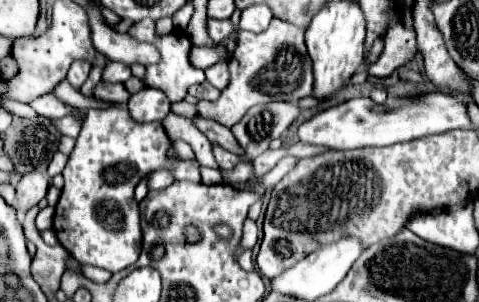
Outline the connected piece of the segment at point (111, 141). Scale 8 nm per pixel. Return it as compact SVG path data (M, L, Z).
M125 106L107 108L105 112L87 112L85 126L81 128L77 144L63 170L65 186L53 218L53 230L59 242L77 262L99 266L109 272L119 272L137 262L142 251L142 230L139 228L139 214L133 214L133 190L145 174L167 170L175 176L175 180L199 182L199 160L171 160L167 156L168 139L161 122L141 123L129 120Z

